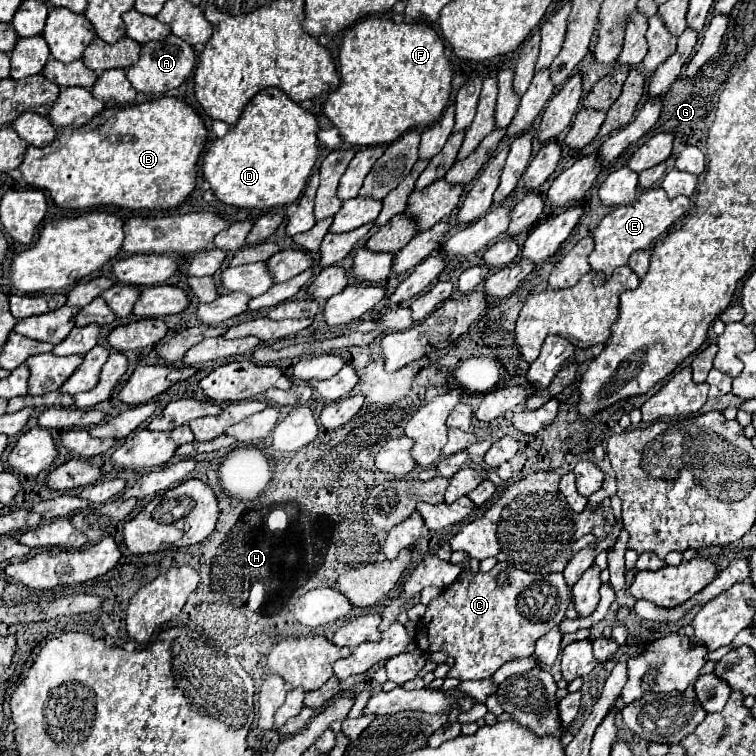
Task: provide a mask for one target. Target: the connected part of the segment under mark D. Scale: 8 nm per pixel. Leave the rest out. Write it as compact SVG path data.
M264 88L246 104L244 112L240 114L240 120L234 126L230 126L226 136L218 138L208 148L202 160L202 174L210 182L214 196L224 204L260 211L276 206L288 206L298 200L316 164L318 158L316 130L318 130L318 122L312 114L308 114L304 108L292 102L282 90Z

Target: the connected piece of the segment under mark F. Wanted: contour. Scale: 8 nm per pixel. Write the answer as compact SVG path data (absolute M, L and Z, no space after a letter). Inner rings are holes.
M368 16L344 32L338 54L338 74L340 86L328 96L324 114L340 130L340 136L346 144L360 148L390 144L410 128L422 130L430 126L430 122L436 122L446 108L452 90L452 68L444 56L442 38L422 22L396 24L380 16Z

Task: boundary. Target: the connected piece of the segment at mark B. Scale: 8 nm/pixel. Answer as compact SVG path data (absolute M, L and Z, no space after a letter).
M156 98L144 104L110 106L98 112L88 124L56 130L56 138L46 148L28 146L20 172L26 184L48 190L54 204L66 210L84 210L98 206L118 206L128 210L168 210L184 202L196 184L196 160L206 144L202 118L188 104L174 98Z

